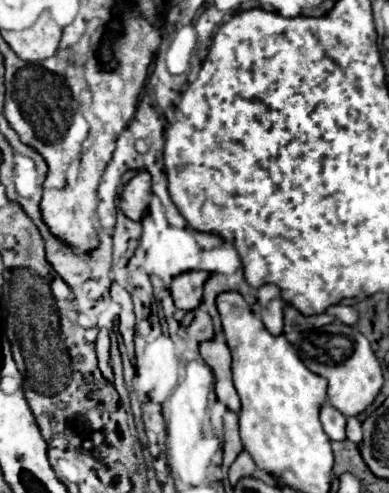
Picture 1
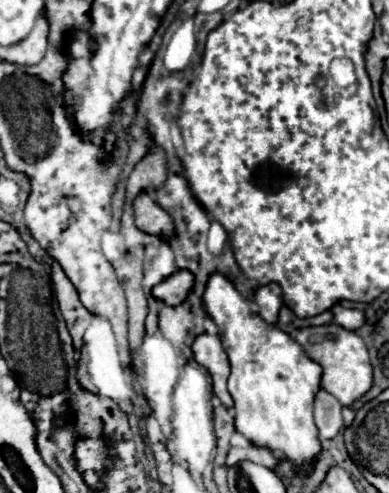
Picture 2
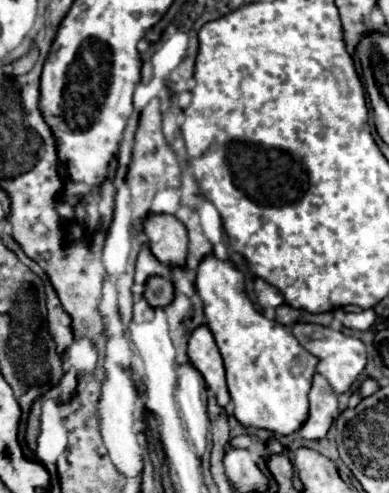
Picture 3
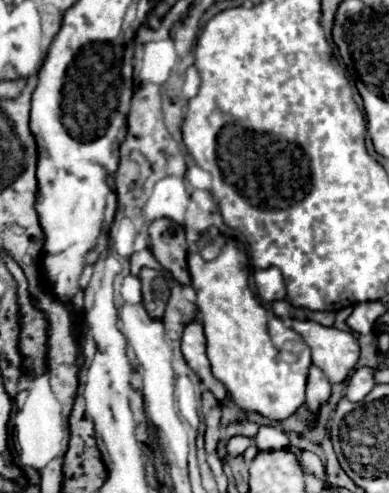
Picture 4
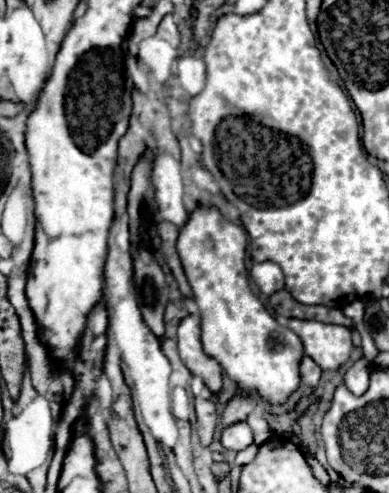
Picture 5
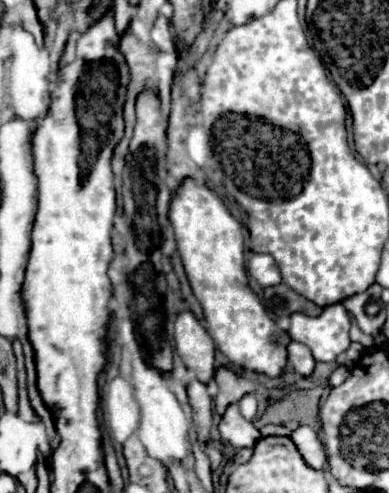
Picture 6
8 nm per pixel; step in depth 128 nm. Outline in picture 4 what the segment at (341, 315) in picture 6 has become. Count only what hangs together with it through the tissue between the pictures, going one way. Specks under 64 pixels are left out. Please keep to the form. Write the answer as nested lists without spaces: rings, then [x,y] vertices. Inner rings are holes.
[[[294,320],[292,328],[312,350],[312,362],[326,372],[330,382],[342,382],[360,356],[358,340],[344,330],[326,328],[312,320]]]

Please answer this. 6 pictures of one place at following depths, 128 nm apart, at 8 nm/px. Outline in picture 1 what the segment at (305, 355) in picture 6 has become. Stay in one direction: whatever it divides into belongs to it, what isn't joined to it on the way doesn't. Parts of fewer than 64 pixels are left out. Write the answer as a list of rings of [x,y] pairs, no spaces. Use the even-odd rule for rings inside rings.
[[[324,404],[320,408],[320,422],[330,440],[346,440],[346,432],[344,432],[346,416],[336,412],[336,408],[332,408],[330,404]]]

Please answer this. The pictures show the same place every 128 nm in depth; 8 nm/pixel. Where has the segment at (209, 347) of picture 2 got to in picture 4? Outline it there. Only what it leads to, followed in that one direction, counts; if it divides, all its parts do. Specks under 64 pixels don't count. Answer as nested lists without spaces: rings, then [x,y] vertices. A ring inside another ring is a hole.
[[[196,320],[186,324],[186,328],[184,328],[182,354],[184,354],[186,364],[198,374],[198,378],[208,386],[208,390],[216,396],[216,400],[224,400],[226,388],[224,388],[224,384],[220,384],[220,380],[216,380],[212,376],[212,368],[210,368],[208,356],[206,356],[204,330],[202,330],[202,324]]]

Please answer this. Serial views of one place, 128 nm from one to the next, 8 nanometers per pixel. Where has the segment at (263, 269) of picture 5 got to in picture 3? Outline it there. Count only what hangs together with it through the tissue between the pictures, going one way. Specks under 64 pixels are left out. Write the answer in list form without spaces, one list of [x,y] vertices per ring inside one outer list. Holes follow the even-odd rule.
[[[256,278],[254,294],[256,294],[256,300],[262,308],[276,308],[276,306],[284,304],[284,296],[280,296],[280,290],[276,286],[268,284],[266,280]]]

